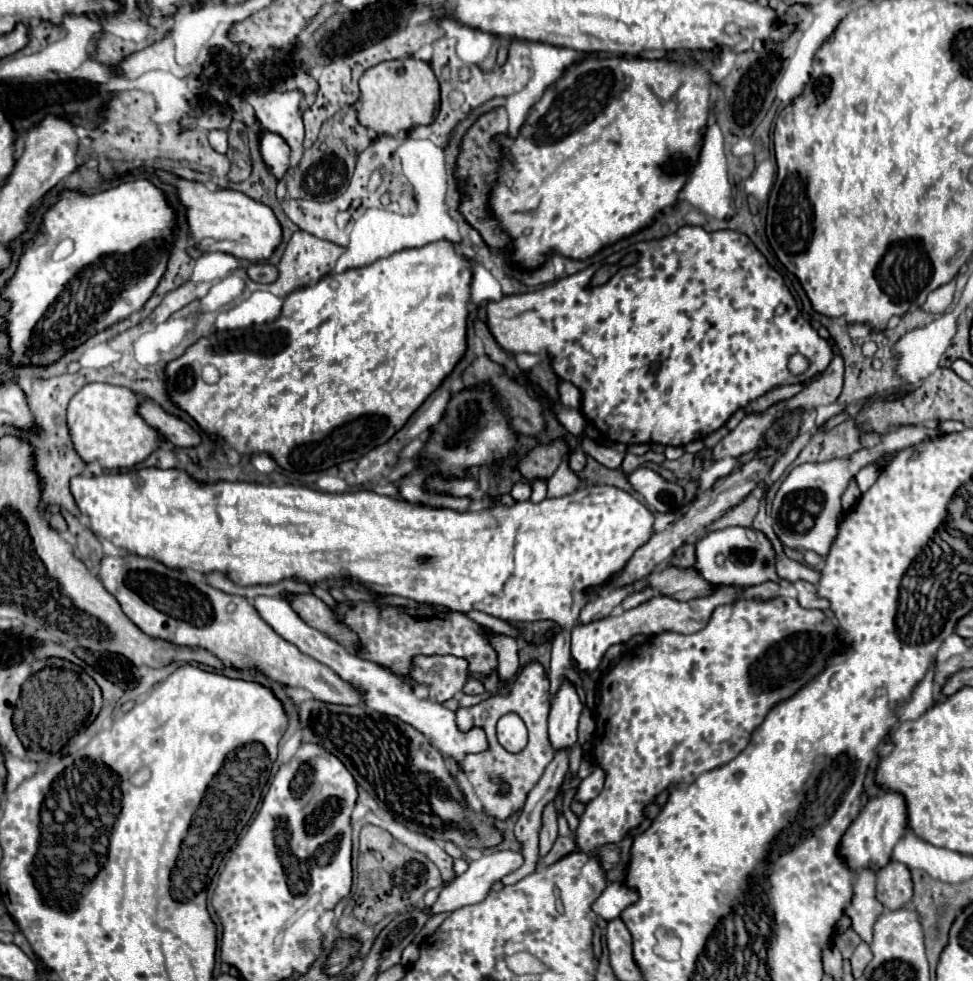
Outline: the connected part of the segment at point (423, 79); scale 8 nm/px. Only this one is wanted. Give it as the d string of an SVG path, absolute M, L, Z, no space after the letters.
M406 57L378 63L362 75L356 111L360 125L374 129L378 135L398 135L402 131L412 131L418 125L430 125L434 121L438 101L440 87L430 65L414 57Z

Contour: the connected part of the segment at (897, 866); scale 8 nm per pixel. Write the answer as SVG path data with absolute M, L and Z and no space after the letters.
M888 863L876 873L876 899L886 909L900 909L912 901L912 875L902 863Z

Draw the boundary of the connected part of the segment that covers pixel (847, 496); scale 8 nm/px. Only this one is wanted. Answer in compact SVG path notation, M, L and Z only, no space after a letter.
M850 483L850 489L842 495L842 509L844 511L850 511L858 505L858 497L860 497L860 491L858 487L854 487L854 483Z

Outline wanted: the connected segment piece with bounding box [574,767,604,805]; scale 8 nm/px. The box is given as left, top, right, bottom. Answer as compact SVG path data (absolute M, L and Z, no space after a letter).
M596 767L586 779L582 779L582 783L578 785L576 789L576 795L574 795L574 801L584 801L590 803L604 787L604 771L600 767Z

